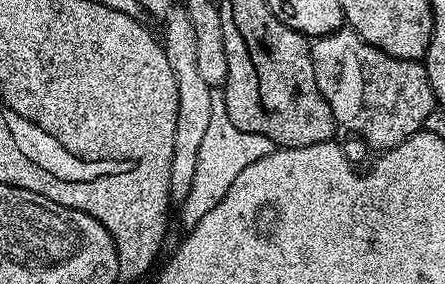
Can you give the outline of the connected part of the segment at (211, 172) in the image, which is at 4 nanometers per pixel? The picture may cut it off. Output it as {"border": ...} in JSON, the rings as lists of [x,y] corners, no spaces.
{"border":[[[216,108],[212,112],[212,121],[208,123],[204,140],[200,143],[200,153],[196,159],[196,173],[192,179],[192,188],[188,188],[188,196],[180,204],[182,210],[183,227],[189,228],[200,224],[205,214],[212,212],[220,200],[224,200],[224,192],[232,188],[232,180],[248,168],[248,164],[256,164],[256,160],[264,160],[275,150],[272,140],[268,136],[256,132],[244,132],[232,124],[232,120],[226,114],[225,109]]]}

